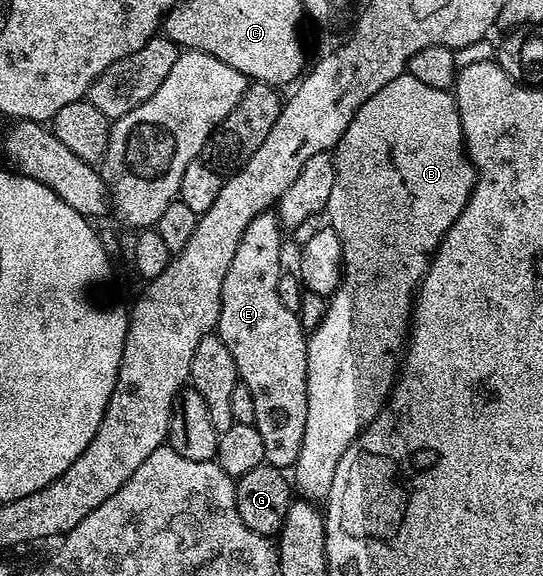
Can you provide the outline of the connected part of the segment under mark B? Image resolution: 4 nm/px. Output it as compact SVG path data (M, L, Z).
M402 75L398 78L394 78L390 82L386 82L386 86L382 86L382 90L378 90L378 94L374 94L370 97L365 104L358 110L358 114L354 114L354 118L350 122L350 126L346 130L346 134L342 134L342 138L336 143L334 149L334 159L336 162L336 177L334 178L334 190L330 190L330 198L328 199L328 206L326 209L327 223L338 234L338 238L342 242L342 262L344 267L340 273L340 285L336 287L335 292L331 296L327 297L328 309L326 314L318 322L318 326L308 336L308 353L306 354L306 434L302 438L302 450L298 450L298 458L294 465L294 473L296 472L296 480L294 476L294 488L297 493L303 499L313 502L327 501L330 494L330 486L334 486L334 470L338 470L338 461L342 458L342 454L346 454L346 446L350 446L350 442L354 442L354 438L358 435L367 424L374 419L380 409L383 408L387 402L389 396L392 394L392 386L396 382L398 375L398 369L402 363L402 357L404 355L404 349L406 347L406 341L408 339L408 333L410 331L410 321L412 318L412 310L414 307L414 297L416 290L420 286L420 280L424 277L424 273L428 271L429 259L436 255L436 248L442 242L442 238L446 234L446 230L450 230L450 226L454 226L454 222L458 218L458 214L462 214L462 210L466 206L466 202L470 198L470 194L474 190L476 185L476 169L473 168L472 163L468 161L468 154L464 151L464 135L462 134L462 122L460 121L460 115L456 109L456 97L447 88L435 88L434 86L426 86L426 82L418 82L418 78L414 78L410 75Z

